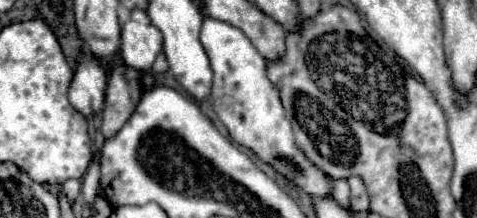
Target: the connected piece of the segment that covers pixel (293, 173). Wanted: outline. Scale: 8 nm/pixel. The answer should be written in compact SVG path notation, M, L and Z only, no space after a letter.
M207 17L201 29L201 43L213 69L213 109L227 127L231 139L251 149L263 163L275 167L277 173L301 187L307 195L315 199L331 197L333 181L323 169L307 159L303 149L297 147L291 121L287 119L285 107L281 103L281 95L267 77L267 61L257 53L257 49L253 49L253 43L245 37L245 33L225 21L213 21Z

